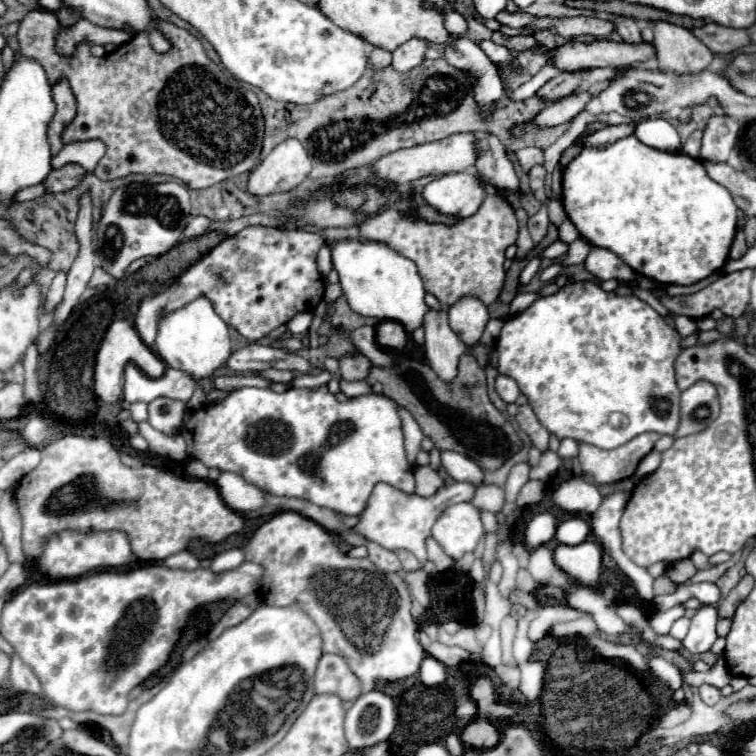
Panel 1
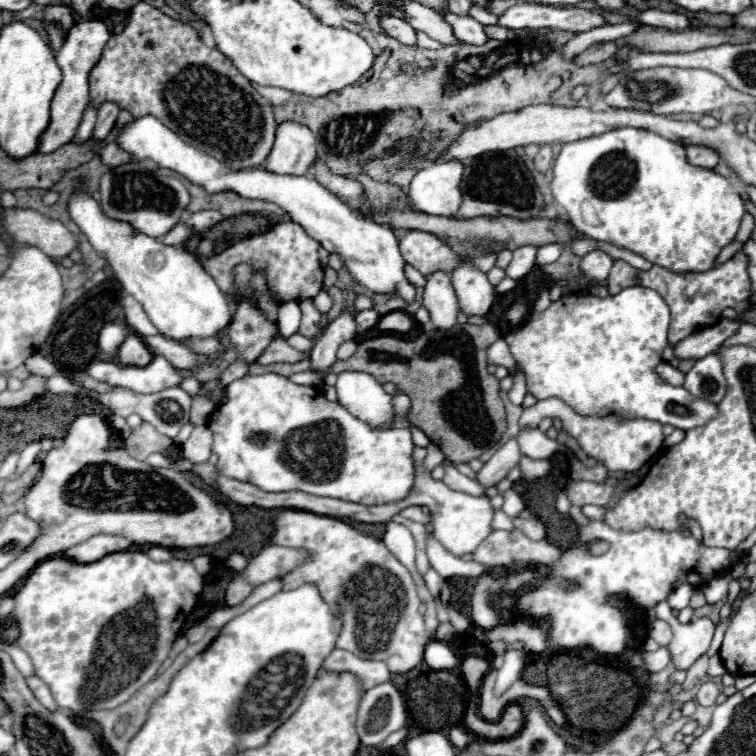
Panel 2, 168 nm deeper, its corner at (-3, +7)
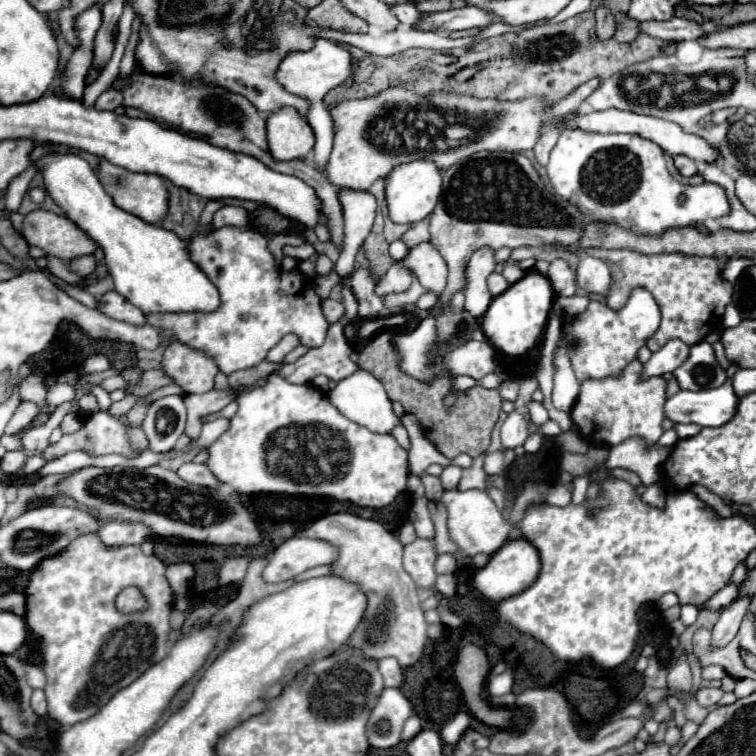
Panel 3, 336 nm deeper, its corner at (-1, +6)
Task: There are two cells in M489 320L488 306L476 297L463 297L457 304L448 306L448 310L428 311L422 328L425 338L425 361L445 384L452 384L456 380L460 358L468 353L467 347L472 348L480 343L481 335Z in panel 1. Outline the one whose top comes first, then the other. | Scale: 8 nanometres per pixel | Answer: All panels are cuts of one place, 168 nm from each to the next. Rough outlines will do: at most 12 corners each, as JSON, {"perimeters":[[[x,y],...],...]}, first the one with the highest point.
{"perimeters":[[[476,297],[448,306],[449,326],[469,348],[480,343],[488,306]],[[448,310],[424,317],[425,361],[445,384],[467,346]]]}

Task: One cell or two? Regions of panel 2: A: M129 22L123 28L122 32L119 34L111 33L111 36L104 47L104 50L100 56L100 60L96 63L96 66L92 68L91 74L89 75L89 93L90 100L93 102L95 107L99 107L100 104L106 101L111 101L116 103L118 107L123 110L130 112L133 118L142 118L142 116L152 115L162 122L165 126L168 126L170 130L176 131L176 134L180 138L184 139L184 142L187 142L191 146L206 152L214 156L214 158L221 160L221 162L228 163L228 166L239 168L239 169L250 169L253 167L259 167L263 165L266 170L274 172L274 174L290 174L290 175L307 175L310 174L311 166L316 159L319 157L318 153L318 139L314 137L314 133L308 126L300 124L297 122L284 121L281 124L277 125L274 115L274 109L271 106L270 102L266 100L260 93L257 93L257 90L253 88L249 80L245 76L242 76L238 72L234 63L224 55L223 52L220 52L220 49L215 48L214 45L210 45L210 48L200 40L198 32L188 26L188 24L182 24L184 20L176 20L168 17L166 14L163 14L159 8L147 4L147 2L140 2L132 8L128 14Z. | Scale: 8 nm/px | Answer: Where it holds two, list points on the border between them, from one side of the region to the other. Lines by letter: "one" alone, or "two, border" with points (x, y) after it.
A: two, border (277, 126), (273, 129), (272, 146), (263, 164)

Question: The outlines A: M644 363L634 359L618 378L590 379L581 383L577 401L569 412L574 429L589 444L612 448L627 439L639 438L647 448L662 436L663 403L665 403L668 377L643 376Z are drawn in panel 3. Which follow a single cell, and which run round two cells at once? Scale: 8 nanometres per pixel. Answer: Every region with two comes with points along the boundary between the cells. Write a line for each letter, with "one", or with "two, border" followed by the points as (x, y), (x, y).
A: one

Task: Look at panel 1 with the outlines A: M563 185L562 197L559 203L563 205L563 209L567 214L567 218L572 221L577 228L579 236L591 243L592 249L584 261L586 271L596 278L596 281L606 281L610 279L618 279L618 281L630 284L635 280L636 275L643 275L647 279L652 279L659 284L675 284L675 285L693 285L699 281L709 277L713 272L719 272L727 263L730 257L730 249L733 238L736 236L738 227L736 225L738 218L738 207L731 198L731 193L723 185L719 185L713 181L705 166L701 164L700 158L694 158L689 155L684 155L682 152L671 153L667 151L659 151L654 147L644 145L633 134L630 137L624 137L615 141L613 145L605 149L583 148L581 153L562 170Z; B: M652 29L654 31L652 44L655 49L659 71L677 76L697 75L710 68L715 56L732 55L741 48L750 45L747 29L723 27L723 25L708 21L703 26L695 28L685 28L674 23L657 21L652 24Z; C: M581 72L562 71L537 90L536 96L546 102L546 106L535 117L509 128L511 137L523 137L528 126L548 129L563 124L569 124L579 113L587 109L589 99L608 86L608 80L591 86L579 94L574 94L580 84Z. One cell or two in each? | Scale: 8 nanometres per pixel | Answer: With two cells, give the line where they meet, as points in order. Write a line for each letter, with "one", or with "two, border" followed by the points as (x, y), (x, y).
A: two, border (592, 246), (600, 245), (611, 249), (636, 274)
B: two, border (690, 28), (690, 32), (715, 55)
C: two, border (573, 94), (559, 99), (546, 104)

